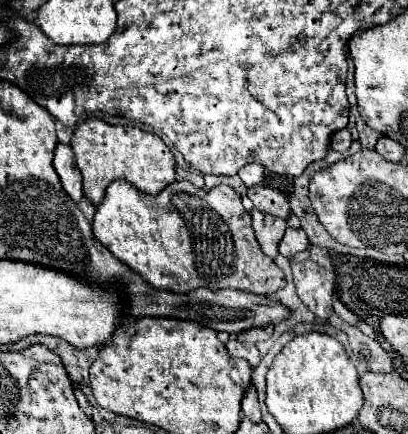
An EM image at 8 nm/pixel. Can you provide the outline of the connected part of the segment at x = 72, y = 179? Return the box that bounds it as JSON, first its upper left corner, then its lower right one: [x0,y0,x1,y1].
[54,145,82,203]

